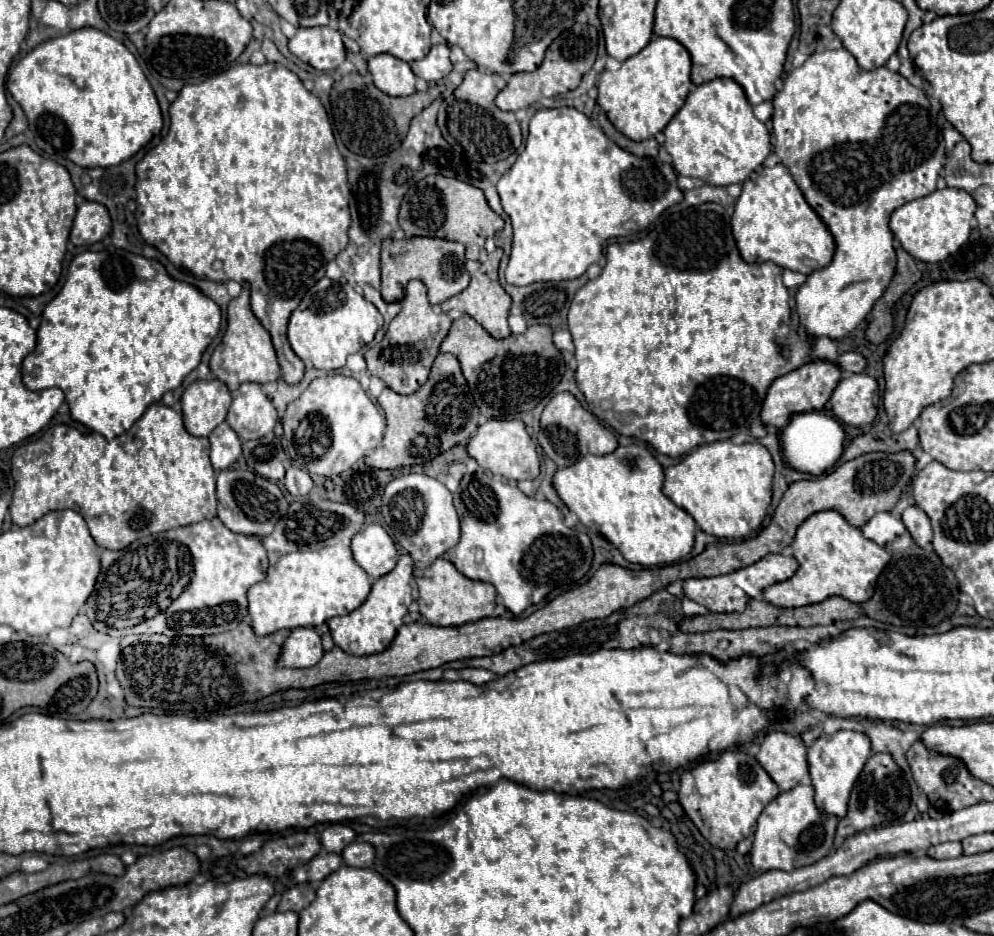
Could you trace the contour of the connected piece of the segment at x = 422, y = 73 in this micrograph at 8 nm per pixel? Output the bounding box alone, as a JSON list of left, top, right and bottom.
[410,44,452,82]

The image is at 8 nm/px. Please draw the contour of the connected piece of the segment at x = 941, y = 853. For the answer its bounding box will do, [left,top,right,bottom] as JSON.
[926,842,962,860]

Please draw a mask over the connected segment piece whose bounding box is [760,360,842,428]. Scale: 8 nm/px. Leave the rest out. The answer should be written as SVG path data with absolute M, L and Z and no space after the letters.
M818 360L818 362L810 362L804 364L802 368L776 378L770 388L768 394L764 398L764 406L760 412L760 420L764 426L776 426L776 428L784 428L790 420L792 414L800 414L800 412L812 412L812 410L822 410L824 404L830 400L832 390L836 388L836 384L840 382L842 372L836 364L826 362L826 360Z

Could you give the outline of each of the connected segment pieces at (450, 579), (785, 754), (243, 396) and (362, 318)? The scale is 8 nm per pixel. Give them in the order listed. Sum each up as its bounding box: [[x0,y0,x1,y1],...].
[[414,558,496,626],[756,732,808,792],[226,382,278,440],[288,278,382,370]]

